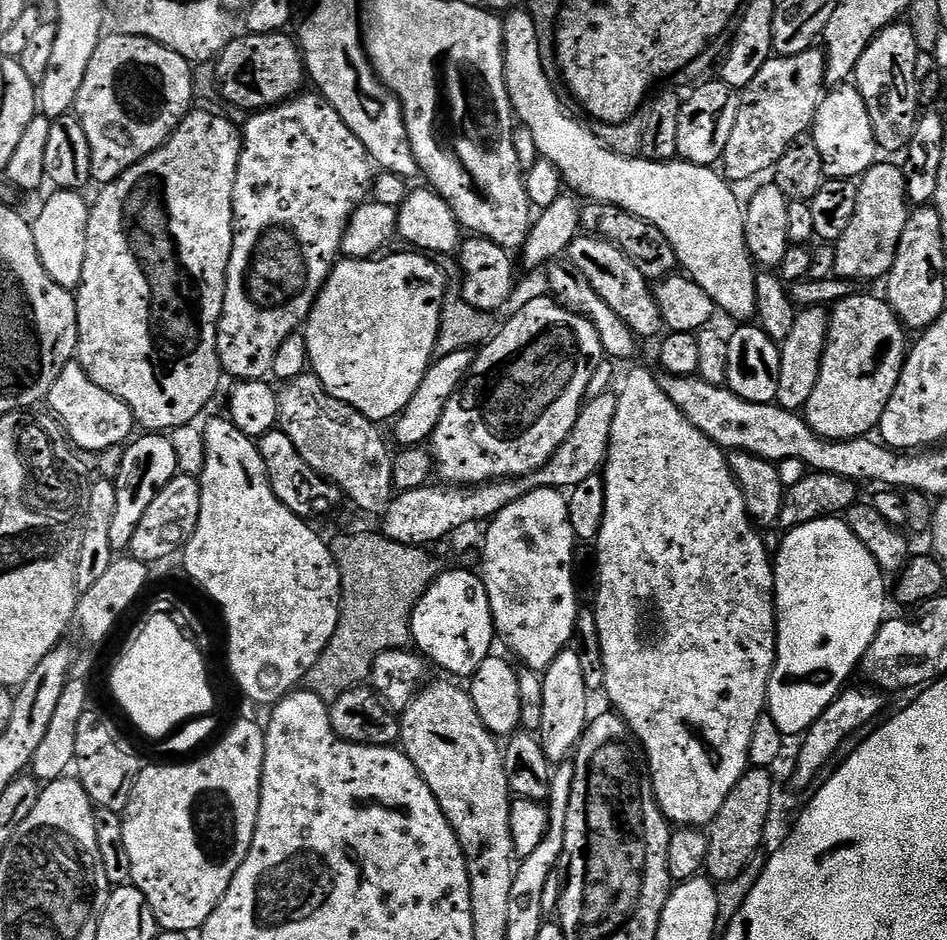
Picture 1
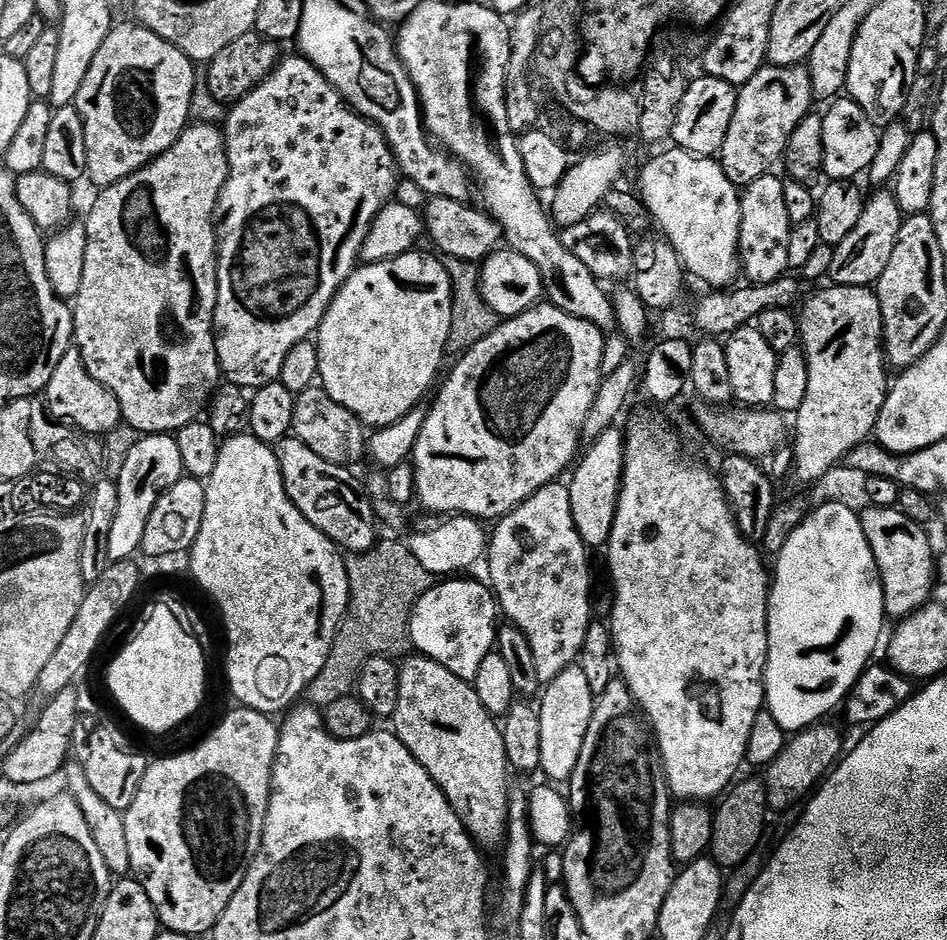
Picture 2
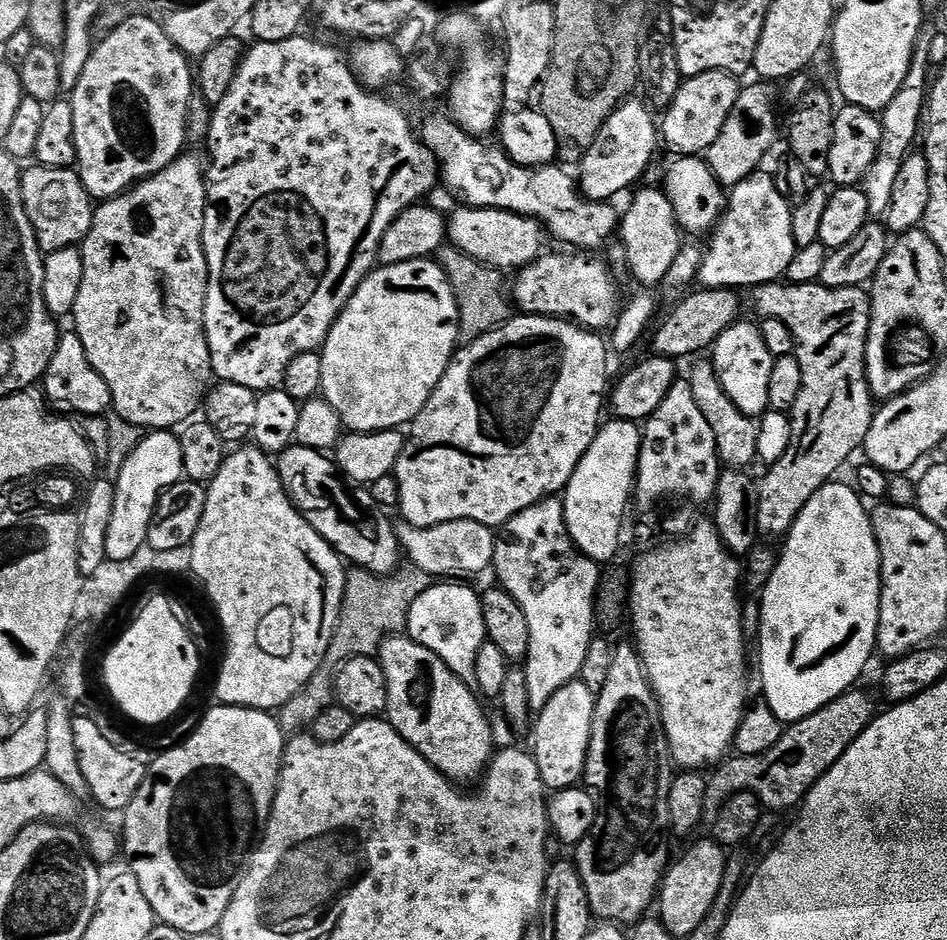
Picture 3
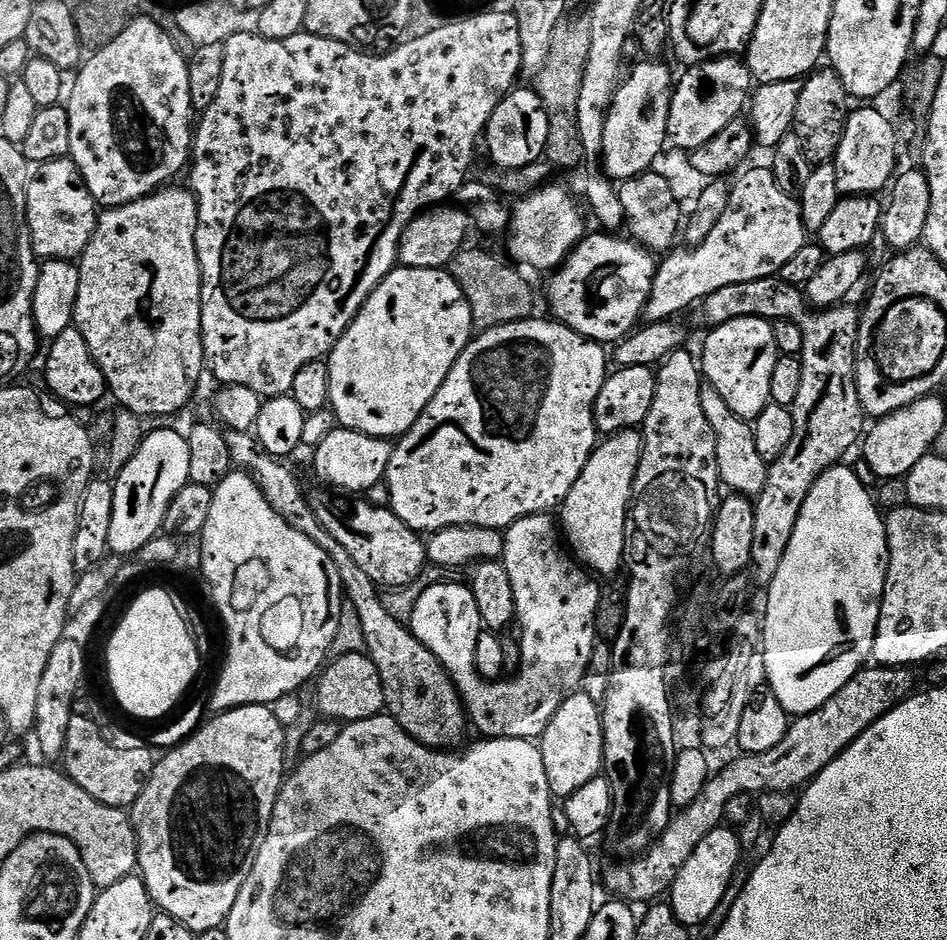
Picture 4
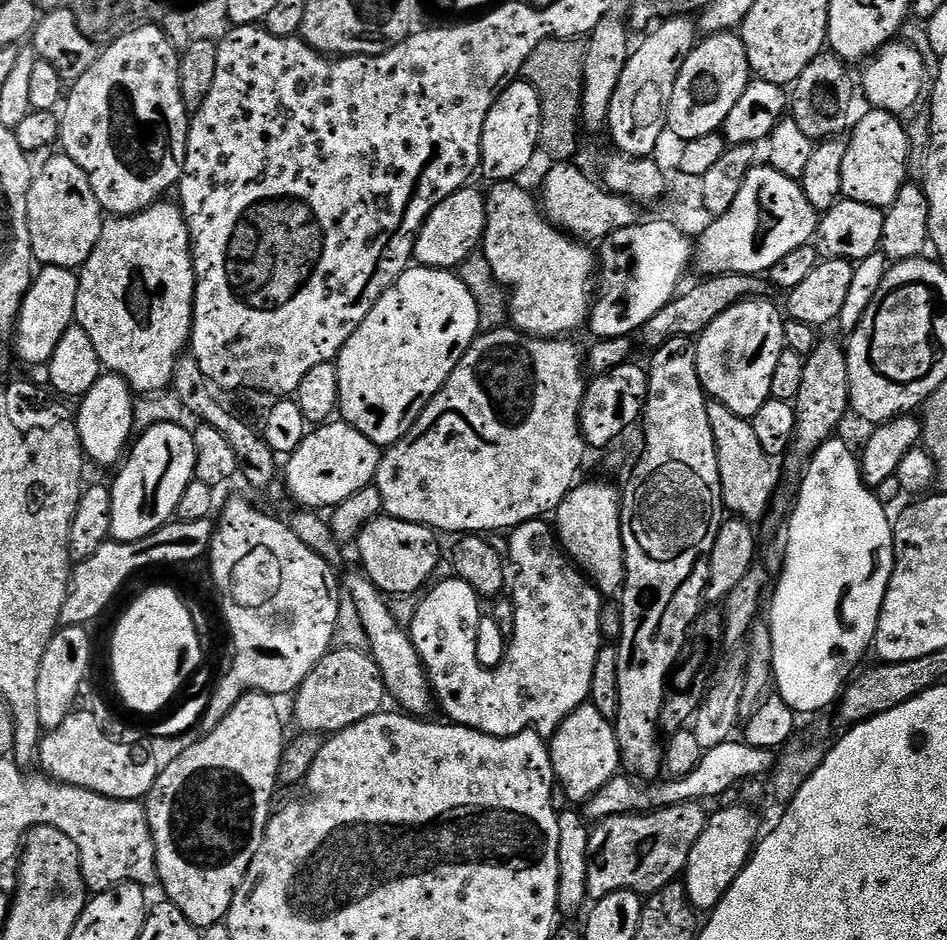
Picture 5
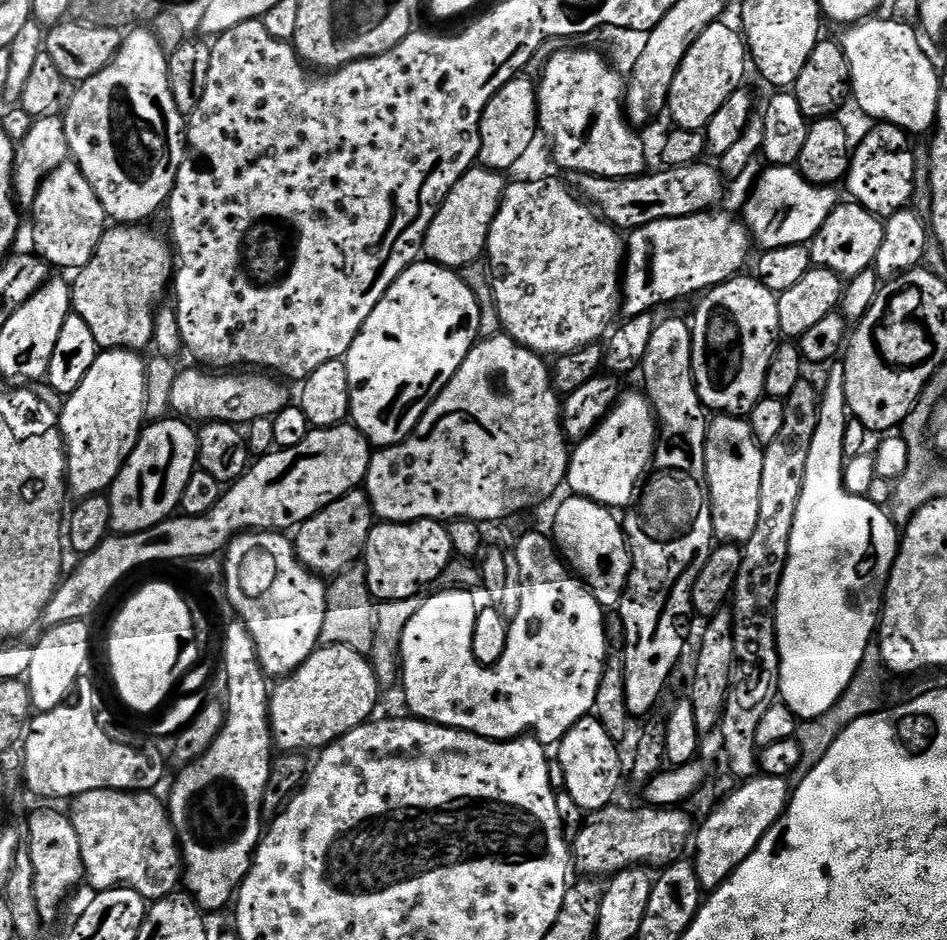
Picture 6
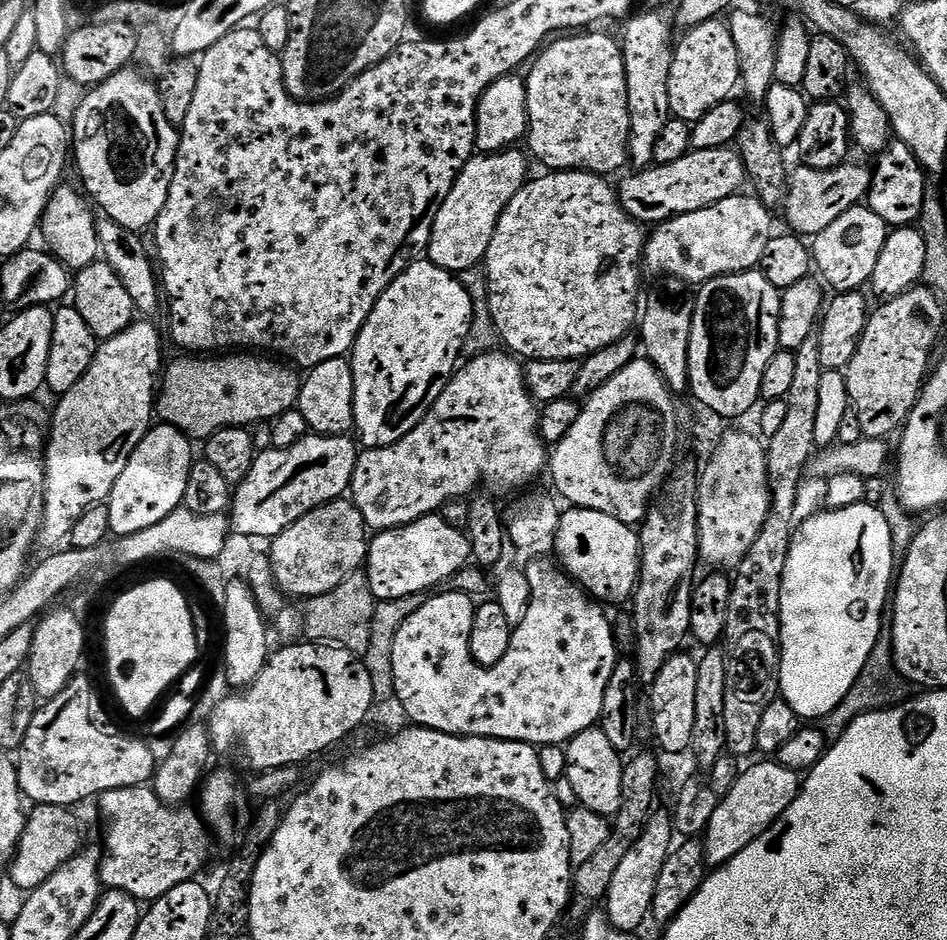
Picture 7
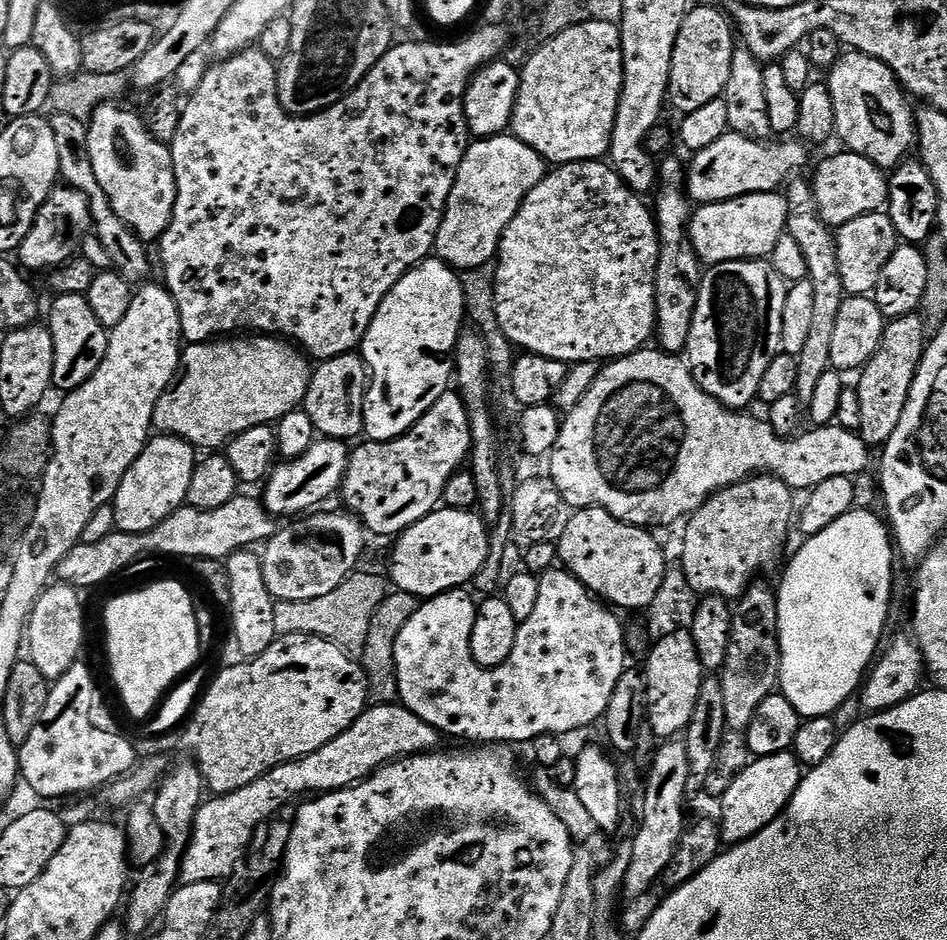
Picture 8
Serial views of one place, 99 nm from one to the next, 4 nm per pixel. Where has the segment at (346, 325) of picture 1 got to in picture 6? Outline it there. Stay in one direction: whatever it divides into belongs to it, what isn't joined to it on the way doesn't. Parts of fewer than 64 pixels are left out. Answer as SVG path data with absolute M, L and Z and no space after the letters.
M431 262L407 268L397 278L392 291L374 306L346 357L350 374L350 420L368 439L369 445L381 449L402 443L418 426L422 414L426 414L450 378L454 378L479 336L480 307L459 271Z

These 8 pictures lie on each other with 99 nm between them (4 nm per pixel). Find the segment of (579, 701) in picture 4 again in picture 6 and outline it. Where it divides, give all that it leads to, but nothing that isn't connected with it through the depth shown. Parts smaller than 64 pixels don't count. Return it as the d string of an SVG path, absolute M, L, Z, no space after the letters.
M595 715L583 716L573 728L560 739L558 758L562 762L565 775L563 789L568 791L574 802L585 813L591 814L598 809L609 807L620 788L620 752L617 741L602 726Z

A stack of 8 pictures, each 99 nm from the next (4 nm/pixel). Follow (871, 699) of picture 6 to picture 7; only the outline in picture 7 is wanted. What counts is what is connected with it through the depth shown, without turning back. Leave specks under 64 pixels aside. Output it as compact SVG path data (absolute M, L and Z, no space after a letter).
M889 604L883 608L879 638L870 652L870 657L866 660L866 665L862 668L862 673L855 680L854 686L850 688L845 698L842 698L842 702L823 719L822 730L827 737L835 740L858 717L864 716L868 712L877 712L884 708L892 708L903 704L905 700L909 699L911 692L911 685L895 669L893 658L893 608Z

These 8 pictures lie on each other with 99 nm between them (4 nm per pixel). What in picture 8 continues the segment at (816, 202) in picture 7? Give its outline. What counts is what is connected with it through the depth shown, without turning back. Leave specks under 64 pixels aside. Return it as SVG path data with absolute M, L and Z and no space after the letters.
M840 150L837 156L828 156L816 168L816 177L811 177L812 194L818 202L820 217L835 230L858 218L862 214L881 211L888 203L888 176L874 162L847 150Z

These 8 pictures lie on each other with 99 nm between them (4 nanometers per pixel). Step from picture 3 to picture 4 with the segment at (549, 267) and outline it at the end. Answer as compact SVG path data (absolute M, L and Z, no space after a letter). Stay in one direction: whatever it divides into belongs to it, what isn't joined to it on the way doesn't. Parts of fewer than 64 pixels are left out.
M600 232L593 236L592 233L585 235L572 249L568 259L555 269L553 276L556 277L548 284L548 300L552 303L553 312L551 315L559 323L582 334L588 340L605 346L615 346L625 340L641 323L657 267L657 257L631 238L623 240L620 236L603 236Z

